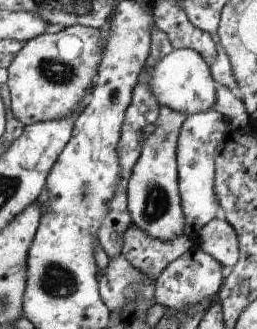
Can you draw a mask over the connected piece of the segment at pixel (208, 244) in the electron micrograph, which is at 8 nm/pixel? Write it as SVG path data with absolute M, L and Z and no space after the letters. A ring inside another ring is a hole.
M215 218L199 230L200 249L213 256L225 266L237 266L238 241L237 231L224 219Z

